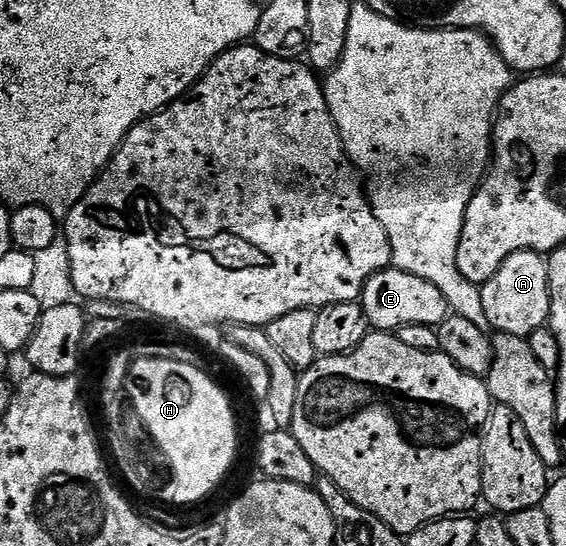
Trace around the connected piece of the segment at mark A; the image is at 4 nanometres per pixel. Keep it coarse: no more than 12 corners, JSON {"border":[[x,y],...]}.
{"border":[[510,254],[482,285],[488,328],[527,337],[550,314],[547,259]]}

